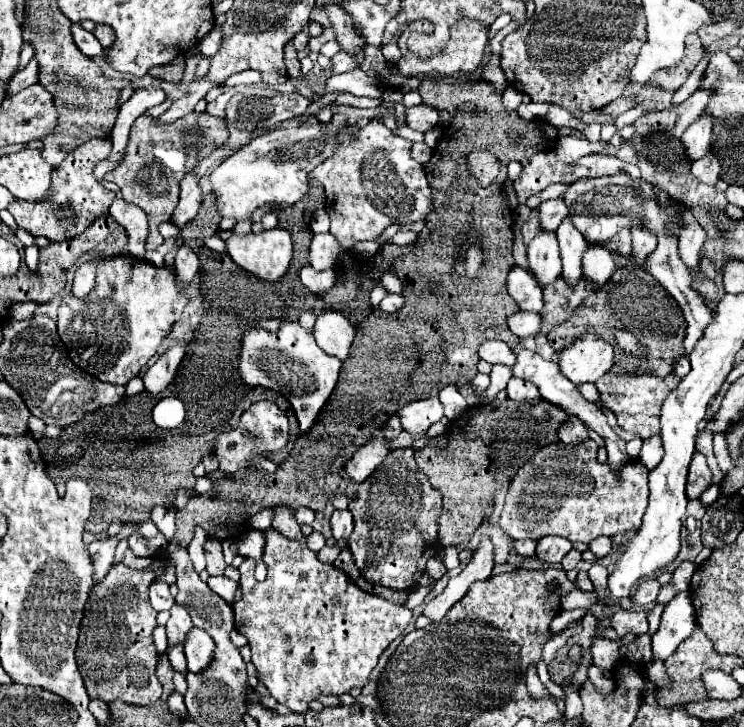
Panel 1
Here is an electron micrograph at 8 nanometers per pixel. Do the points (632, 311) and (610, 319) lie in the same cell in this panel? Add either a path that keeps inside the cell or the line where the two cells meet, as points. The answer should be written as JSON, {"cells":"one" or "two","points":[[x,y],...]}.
{"cells":"one","points":[[621,315]]}

